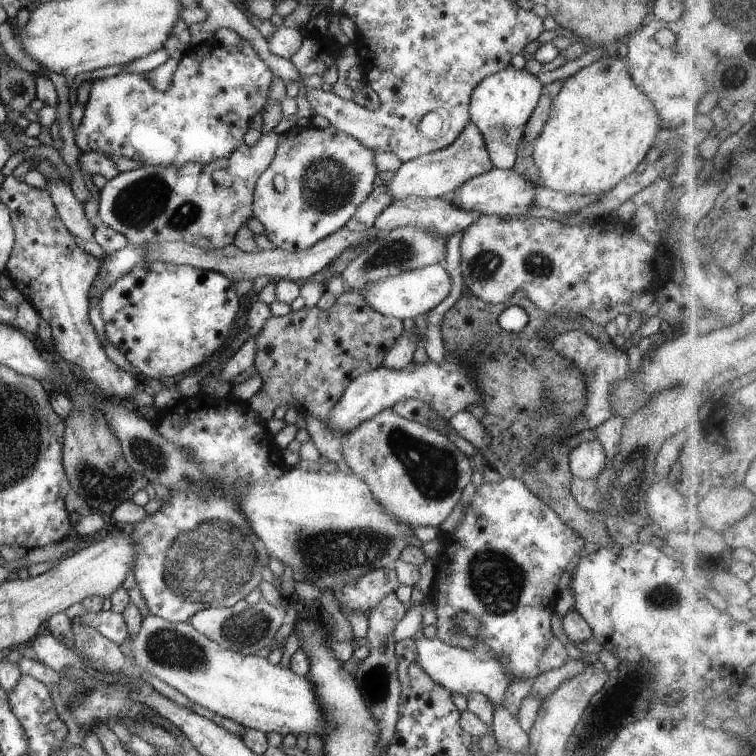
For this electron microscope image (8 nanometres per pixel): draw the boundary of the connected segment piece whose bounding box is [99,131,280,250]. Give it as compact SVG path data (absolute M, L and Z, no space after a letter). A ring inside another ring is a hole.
M271 131L266 135L262 134L260 140L255 146L247 146L243 143L231 156L228 156L224 159L214 160L211 164L202 165L199 163L189 163L188 165L182 166L181 168L175 168L174 166L159 166L159 165L151 165L151 166L143 166L138 168L138 170L132 170L131 172L119 172L119 174L112 178L99 193L99 211L100 211L100 222L109 228L112 228L115 232L122 234L127 240L128 243L132 244L134 247L138 247L142 244L160 244L160 243L174 243L175 241L181 241L190 245L198 246L199 248L205 250L215 250L222 249L226 246L232 245L235 240L235 235L239 228L247 226L248 218L253 216L252 211L252 202L253 202L253 191L255 190L258 178L268 169L268 166L272 163L272 160L275 158L278 146L280 143L280 135L276 134L276 132ZM214 170L226 170L232 178L234 178L234 183L230 188L224 188L224 186L220 186L220 184L216 184L214 182L214 178L212 178L212 172Z

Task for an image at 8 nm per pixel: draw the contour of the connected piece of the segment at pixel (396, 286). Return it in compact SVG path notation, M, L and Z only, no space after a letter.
M428 264L426 267L417 267L398 275L367 282L361 296L368 302L368 306L372 306L376 312L384 316L400 320L415 319L419 314L434 310L440 302L448 298L452 282L449 275L444 264Z

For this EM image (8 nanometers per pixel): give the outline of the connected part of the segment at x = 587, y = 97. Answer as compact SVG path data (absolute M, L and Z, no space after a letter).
M610 55L602 56L600 60L596 60L590 66L586 66L586 68L582 68L573 76L566 78L562 90L553 98L551 116L548 118L546 124L544 124L540 137L532 143L532 157L541 177L541 186L566 195L602 195L614 189L626 176L636 171L638 165L645 160L649 150L659 141L662 136L660 126L661 120L659 119L656 108L648 100L647 96L636 87L636 84L632 82L632 78L626 69L625 60L620 56L617 58L612 58Z

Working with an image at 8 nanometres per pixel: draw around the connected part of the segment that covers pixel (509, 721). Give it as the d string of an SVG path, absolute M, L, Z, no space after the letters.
M501 703L493 704L491 733L500 747L522 751L529 746L529 734L520 727L519 720Z

